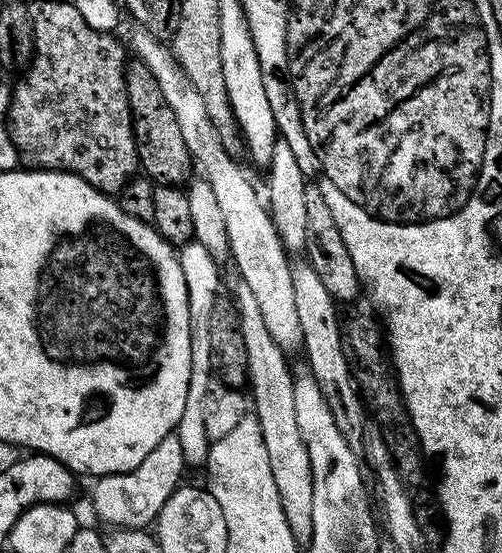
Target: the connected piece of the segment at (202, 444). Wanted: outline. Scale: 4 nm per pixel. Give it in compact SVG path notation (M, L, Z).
M187 243L181 246L180 271L184 271L184 287L188 287L188 327L192 343L192 363L190 364L190 386L188 399L184 403L184 415L180 415L180 423L176 435L180 439L180 451L187 466L205 466L212 444L208 431L204 428L204 391L207 381L211 380L210 356L212 355L212 307L220 296L218 289L222 285L222 277L218 274L219 262L202 245Z

